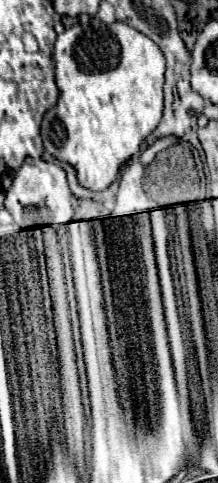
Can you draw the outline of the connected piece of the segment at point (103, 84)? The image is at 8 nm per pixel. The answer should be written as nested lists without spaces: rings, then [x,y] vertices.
[[[94,17],[94,19],[88,21],[86,27],[80,25],[80,23],[76,23],[76,25],[68,27],[68,29],[64,29],[64,31],[58,35],[56,45],[54,45],[54,59],[56,59],[56,85],[58,85],[58,89],[60,89],[60,99],[58,99],[58,103],[44,115],[44,121],[42,121],[42,141],[44,141],[44,149],[46,149],[50,155],[58,157],[60,161],[70,163],[70,165],[76,169],[76,173],[78,173],[80,185],[84,185],[84,187],[88,187],[88,189],[92,189],[92,191],[102,191],[102,189],[106,189],[110,183],[116,181],[120,167],[122,167],[134,153],[138,153],[140,143],[142,143],[142,141],[156,129],[156,125],[160,123],[162,105],[164,105],[162,87],[164,87],[164,71],[166,71],[164,53],[160,51],[160,47],[158,47],[150,37],[146,37],[146,35],[140,33],[140,31],[136,31],[134,27],[130,27],[130,25],[126,25],[126,23],[120,23],[120,21],[108,25],[108,23],[102,23],[98,17]]]

